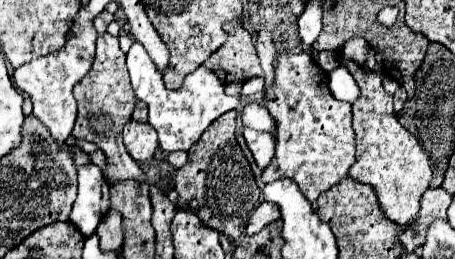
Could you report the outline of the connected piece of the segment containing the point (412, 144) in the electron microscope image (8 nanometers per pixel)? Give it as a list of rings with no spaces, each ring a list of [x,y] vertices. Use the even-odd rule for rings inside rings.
[[[341,60],[361,86],[361,96],[353,104],[353,130],[357,142],[357,162],[349,170],[349,176],[357,182],[369,184],[375,188],[377,198],[381,202],[381,210],[385,216],[401,226],[409,226],[413,218],[417,218],[417,210],[421,210],[421,194],[429,188],[433,170],[429,162],[429,154],[421,148],[417,138],[399,124],[397,114],[393,110],[393,96],[389,96],[383,86],[381,72],[363,72],[361,66],[353,62]]]

